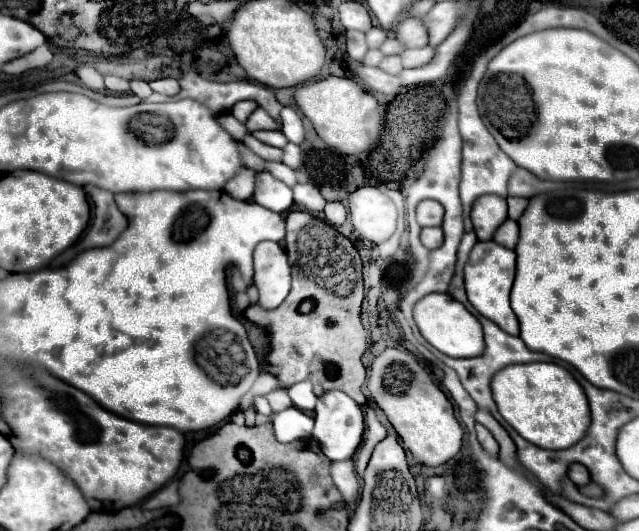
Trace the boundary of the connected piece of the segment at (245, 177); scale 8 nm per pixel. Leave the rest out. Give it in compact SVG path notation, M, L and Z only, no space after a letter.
M242 168L240 174L236 174L230 184L232 184L232 192L226 192L226 194L230 194L232 198L238 198L238 200L250 200L252 194L254 194L252 192L254 190L254 170Z

